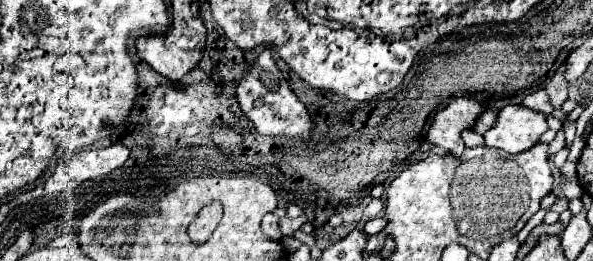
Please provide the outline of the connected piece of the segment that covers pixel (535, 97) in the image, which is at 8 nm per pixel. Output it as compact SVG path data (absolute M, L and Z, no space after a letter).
M535 91L535 93L527 95L527 97L523 99L523 105L525 105L527 109L535 109L535 111L541 111L541 113L545 113L545 115L553 113L553 105L549 103L547 93L543 93L543 91Z

